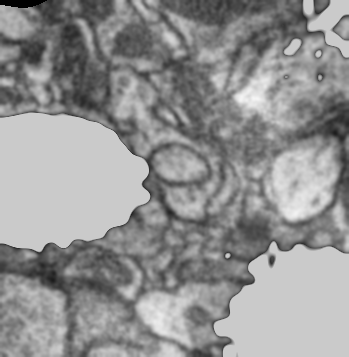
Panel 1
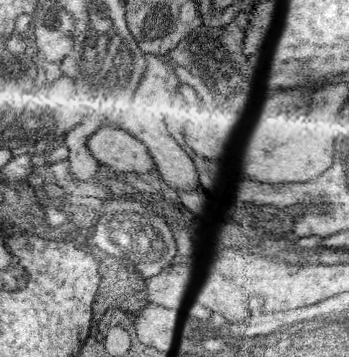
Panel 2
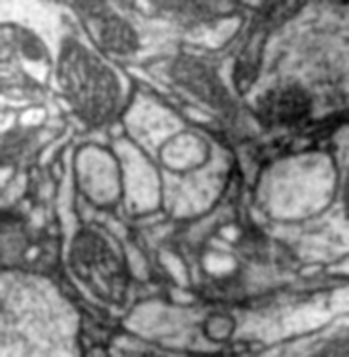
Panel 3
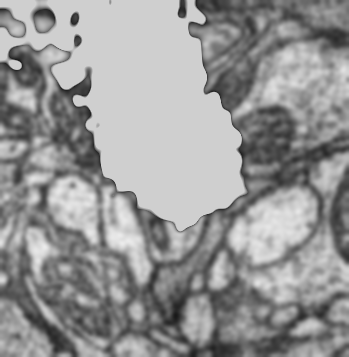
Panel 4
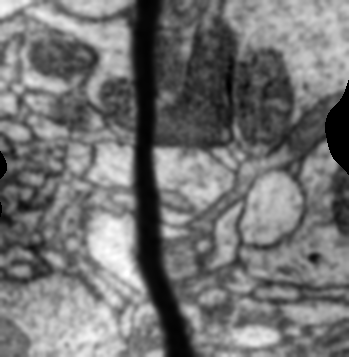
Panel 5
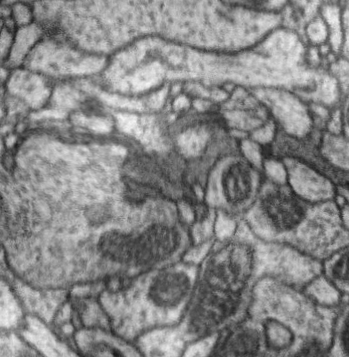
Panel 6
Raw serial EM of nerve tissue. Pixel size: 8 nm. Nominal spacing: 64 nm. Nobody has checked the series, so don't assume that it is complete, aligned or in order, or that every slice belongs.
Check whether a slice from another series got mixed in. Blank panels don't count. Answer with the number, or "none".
6

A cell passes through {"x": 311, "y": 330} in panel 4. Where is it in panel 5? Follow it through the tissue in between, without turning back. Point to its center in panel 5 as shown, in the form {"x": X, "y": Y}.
{"x": 312, "y": 311}

